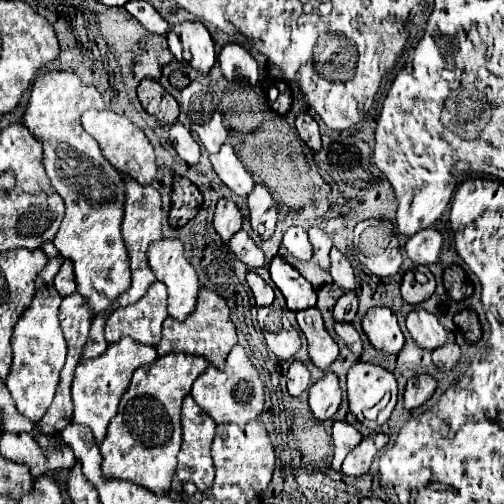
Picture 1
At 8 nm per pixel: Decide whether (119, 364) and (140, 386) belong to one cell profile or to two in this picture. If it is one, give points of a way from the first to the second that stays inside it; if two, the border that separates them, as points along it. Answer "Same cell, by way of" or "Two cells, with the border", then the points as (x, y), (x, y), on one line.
Two cells, with the border (100, 445), (104, 440), (109, 422), (117, 415), (121, 396), (129, 387), (133, 372), (139, 366), (151, 364), (158, 356)

